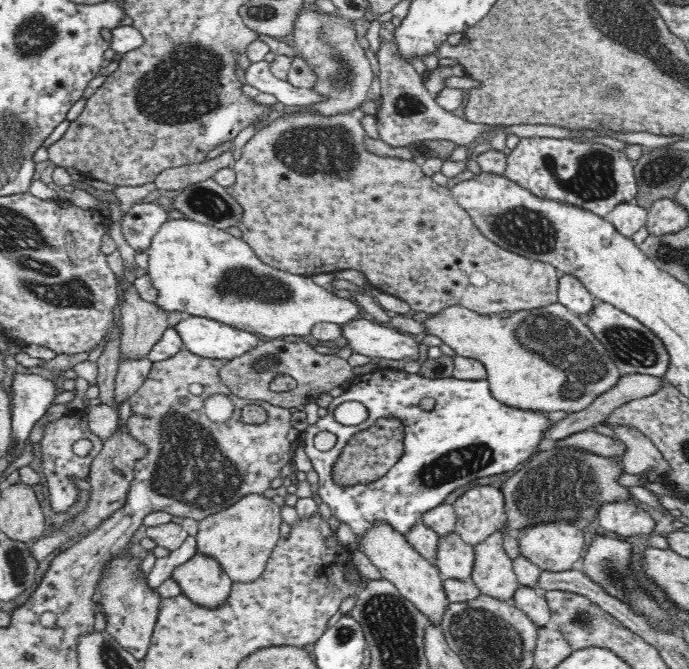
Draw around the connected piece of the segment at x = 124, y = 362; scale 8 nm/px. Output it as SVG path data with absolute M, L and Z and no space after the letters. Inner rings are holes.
M120 356L115 376L115 400L118 404L138 390L151 368L152 361L147 356Z

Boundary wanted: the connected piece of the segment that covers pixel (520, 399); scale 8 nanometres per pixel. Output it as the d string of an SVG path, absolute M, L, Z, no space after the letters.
M559 302L540 308L530 310L519 310L511 313L498 313L490 315L481 315L472 310L468 310L460 305L446 307L438 314L433 314L427 319L426 333L434 334L438 338L442 339L444 344L448 344L450 348L454 349L454 352L458 356L466 356L468 358L475 358L484 364L487 370L487 379L492 396L499 400L502 404L508 406L515 406L516 409L523 409L528 411L542 411L544 413L564 411L567 413L574 413L584 410L587 406L590 406L591 402L594 402L601 394L604 394L607 390L610 390L619 381L622 376L619 366L610 358L609 352L606 347L594 337L594 333L590 331L583 318L579 317L576 313L566 308Z

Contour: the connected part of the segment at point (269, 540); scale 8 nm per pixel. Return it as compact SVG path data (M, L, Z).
M250 494L228 506L226 510L211 514L199 521L199 529L195 534L198 543L197 552L216 559L224 572L233 582L252 582L264 572L267 561L271 558L272 550L280 540L280 507L272 499L266 498L263 494Z

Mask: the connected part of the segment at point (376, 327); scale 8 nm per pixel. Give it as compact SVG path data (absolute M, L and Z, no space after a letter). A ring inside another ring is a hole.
M354 319L340 325L341 337L356 354L364 354L373 360L390 358L390 360L417 360L418 345L412 335L405 334L391 325Z

